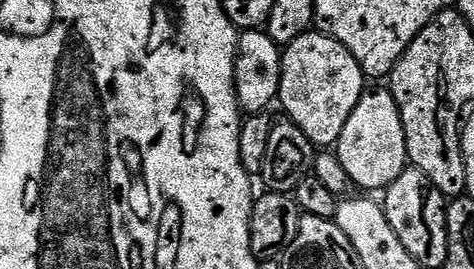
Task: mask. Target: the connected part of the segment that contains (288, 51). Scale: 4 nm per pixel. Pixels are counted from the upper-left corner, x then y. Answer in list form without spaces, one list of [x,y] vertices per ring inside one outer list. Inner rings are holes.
[[[309,31],[289,43],[282,53],[282,79],[280,80],[280,95],[278,105],[285,109],[287,120],[292,121],[312,141],[316,147],[332,147],[337,144],[346,121],[359,103],[359,97],[366,88],[366,78],[362,67],[327,33]]]

